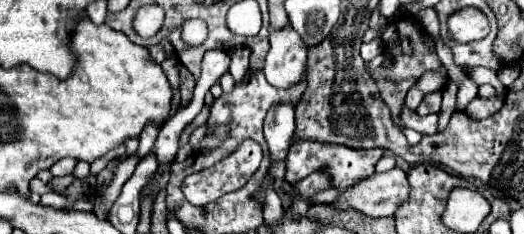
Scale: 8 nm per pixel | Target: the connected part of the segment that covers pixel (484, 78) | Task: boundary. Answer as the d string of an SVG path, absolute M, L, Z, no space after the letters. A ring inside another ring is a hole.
M474 66L474 68L468 68L466 70L466 78L470 78L474 84L492 84L498 94L504 94L504 86L500 84L500 80L496 78L496 72L488 70L488 68L480 68L480 66Z

